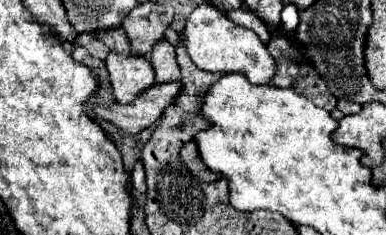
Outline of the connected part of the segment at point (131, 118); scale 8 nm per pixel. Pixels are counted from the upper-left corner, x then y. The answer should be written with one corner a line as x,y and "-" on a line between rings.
179,81
155,83
149,89
145,89
143,93
139,93
127,105
121,105
121,103
113,103
109,107
95,105
93,111
97,117
115,123
117,127
121,127
127,133
139,133
163,115
163,109
173,103
177,89
181,89

